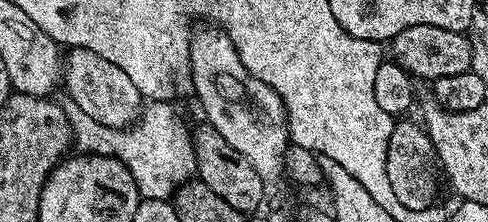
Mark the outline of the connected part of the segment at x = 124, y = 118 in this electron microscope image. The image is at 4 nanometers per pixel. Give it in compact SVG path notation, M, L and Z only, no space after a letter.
M86 48L69 49L62 62L62 86L63 89L68 89L65 90L67 97L72 98L74 104L78 104L78 108L82 108L82 112L86 112L86 116L98 120L98 124L130 126L140 116L142 95L138 92L138 88L134 88L130 76L126 76L126 72L122 72L122 68L118 68L118 64L110 64L110 60L102 60L102 56L98 56L98 52L90 52Z

